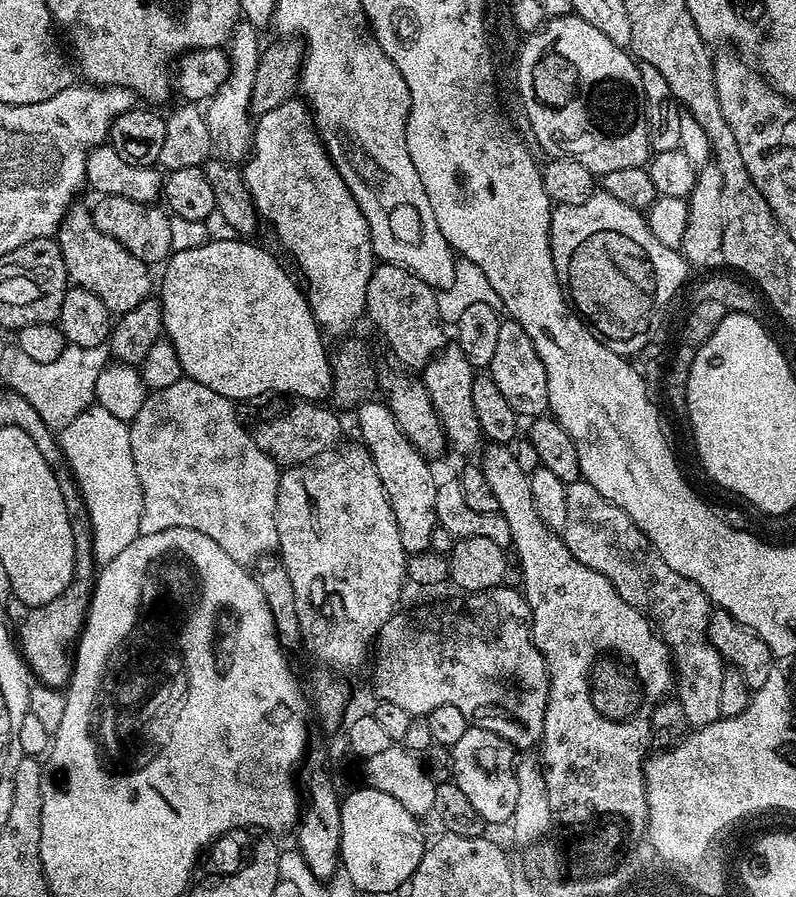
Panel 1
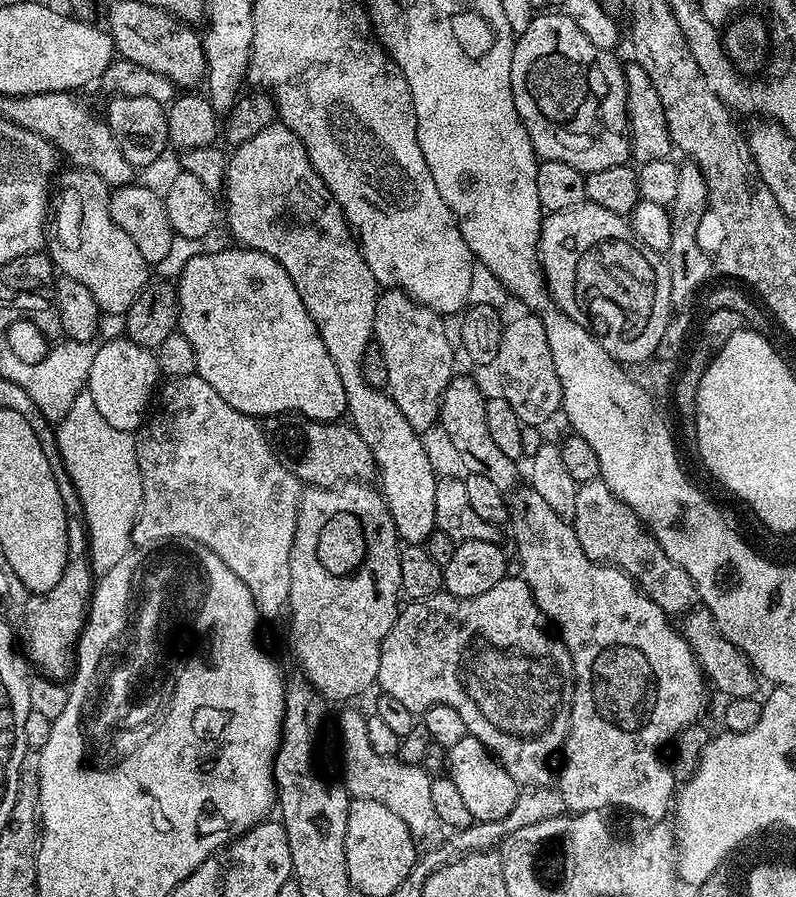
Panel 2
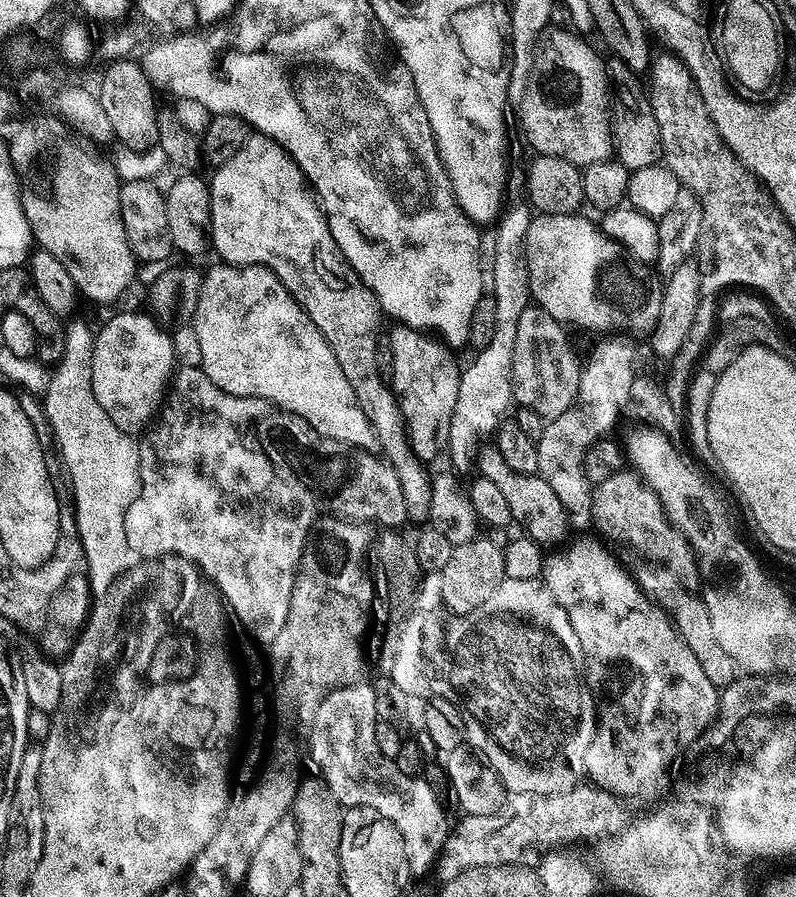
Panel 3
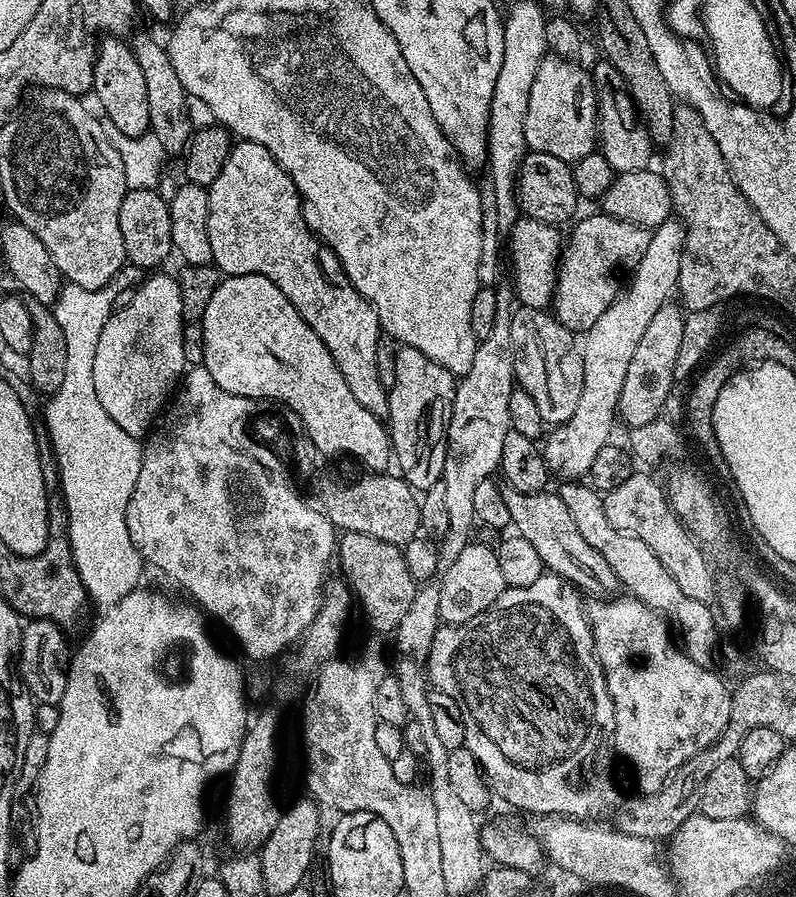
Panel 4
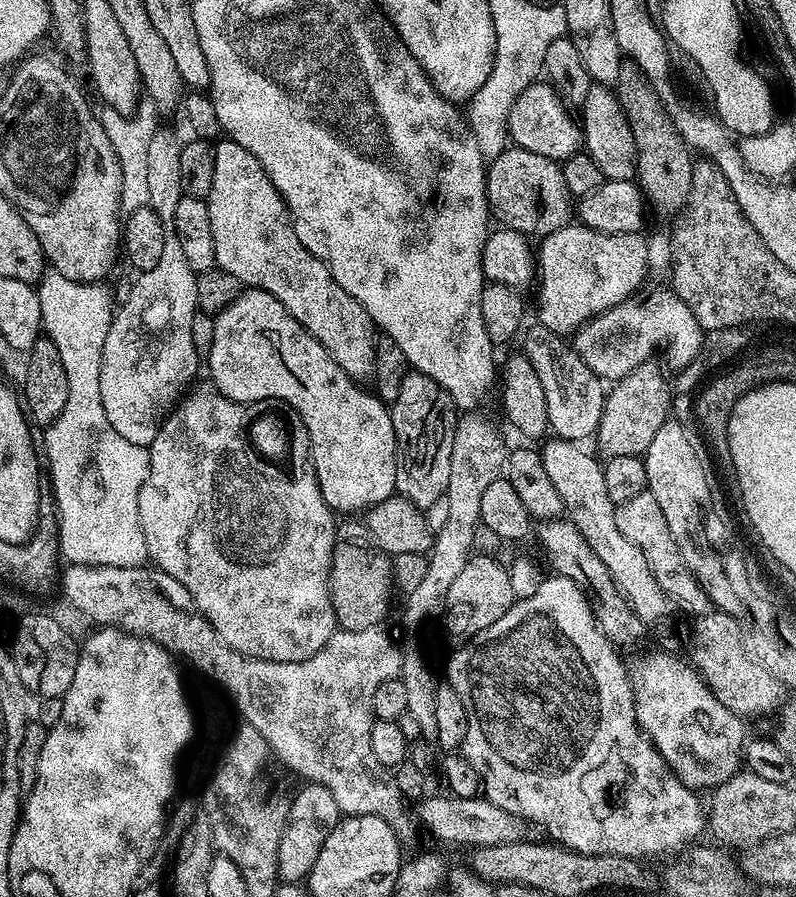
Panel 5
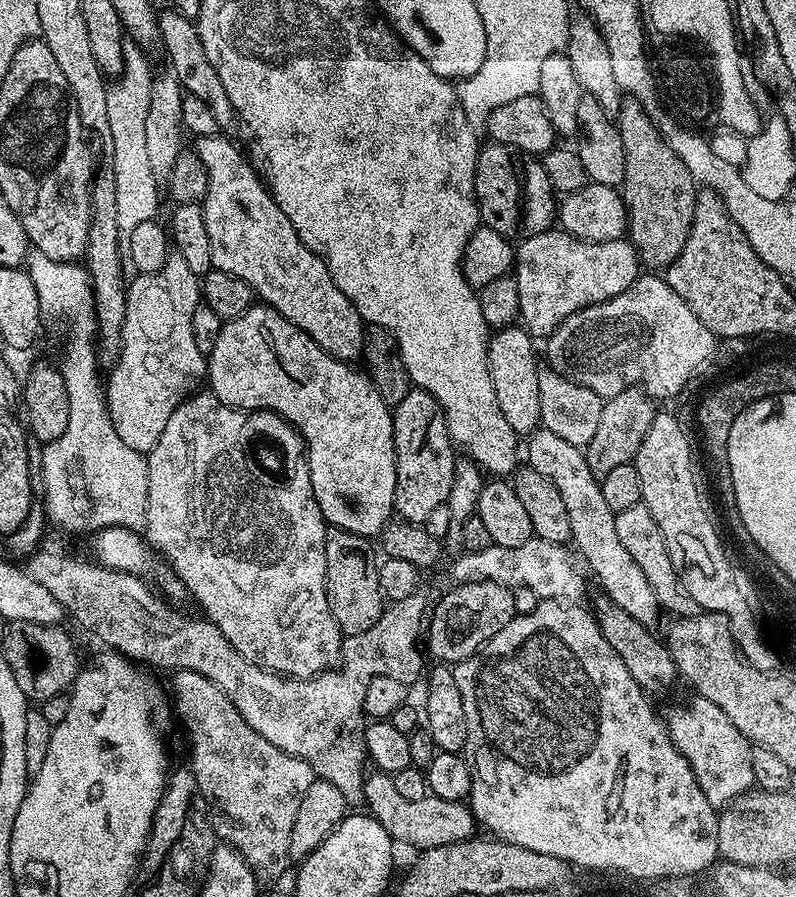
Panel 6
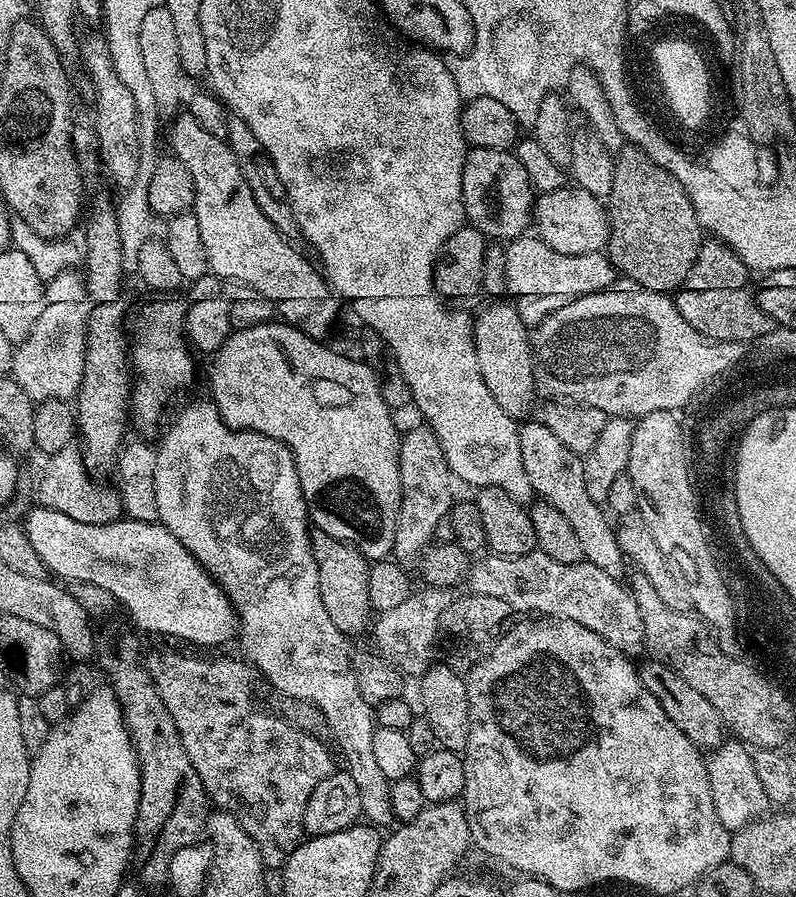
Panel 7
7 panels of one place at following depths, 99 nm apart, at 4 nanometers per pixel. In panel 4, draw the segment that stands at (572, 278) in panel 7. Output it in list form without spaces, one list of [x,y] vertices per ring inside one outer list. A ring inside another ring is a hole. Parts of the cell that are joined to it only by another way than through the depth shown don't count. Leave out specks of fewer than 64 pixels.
[[[596,210],[593,216],[579,220],[577,219],[571,225],[572,233],[569,236],[567,233],[566,243],[563,245],[560,257],[560,267],[556,274],[556,294],[551,302],[556,320],[562,326],[570,329],[573,334],[585,334],[594,326],[594,322],[597,322],[598,318],[605,313],[608,304],[604,299],[604,284],[615,282],[616,271],[619,268],[634,269],[643,258],[643,254],[646,253],[652,236],[649,229],[630,222],[622,222],[618,218],[608,216],[603,210]]]

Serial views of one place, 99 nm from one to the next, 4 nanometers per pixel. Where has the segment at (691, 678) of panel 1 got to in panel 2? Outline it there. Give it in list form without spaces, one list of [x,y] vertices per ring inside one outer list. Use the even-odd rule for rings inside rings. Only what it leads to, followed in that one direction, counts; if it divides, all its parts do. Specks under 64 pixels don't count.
[[[597,478],[579,485],[570,523],[582,550],[586,550],[586,558],[621,568],[669,617],[683,617],[697,607],[696,587],[690,574],[666,558],[666,550],[604,480]]]

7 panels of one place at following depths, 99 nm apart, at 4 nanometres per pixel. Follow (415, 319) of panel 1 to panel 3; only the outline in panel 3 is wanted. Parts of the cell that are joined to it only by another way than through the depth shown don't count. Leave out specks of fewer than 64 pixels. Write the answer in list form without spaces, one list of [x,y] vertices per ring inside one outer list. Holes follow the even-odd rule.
[[[399,323],[394,328],[386,340],[392,355],[390,387],[396,395],[414,454],[420,461],[429,462],[440,451],[443,453],[448,443],[462,364],[456,361],[457,353],[435,335]]]

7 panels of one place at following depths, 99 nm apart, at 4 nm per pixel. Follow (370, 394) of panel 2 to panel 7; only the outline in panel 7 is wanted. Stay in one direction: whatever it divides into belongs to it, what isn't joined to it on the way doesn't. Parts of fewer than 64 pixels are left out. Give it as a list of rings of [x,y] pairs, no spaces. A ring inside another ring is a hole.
[[[187,114],[177,115],[171,123],[173,124],[168,132],[168,144],[172,148],[169,149],[171,155],[178,157],[186,166],[186,170],[190,170],[190,178],[194,178],[194,211],[198,218],[202,242],[206,245],[206,258],[211,275],[220,277],[224,282],[254,286],[258,294],[266,294],[266,298],[270,298],[283,323],[292,324],[308,336],[323,341],[324,335],[335,326],[336,315],[341,308],[323,271],[315,263],[312,265],[302,253],[296,252],[295,246],[277,230],[274,222],[270,222],[270,218],[266,218],[266,214],[258,210],[258,202],[254,202],[254,194],[250,186],[246,186],[246,178],[242,178],[236,155],[225,137],[202,130],[202,126],[198,126],[198,122],[194,122],[194,118]]]

